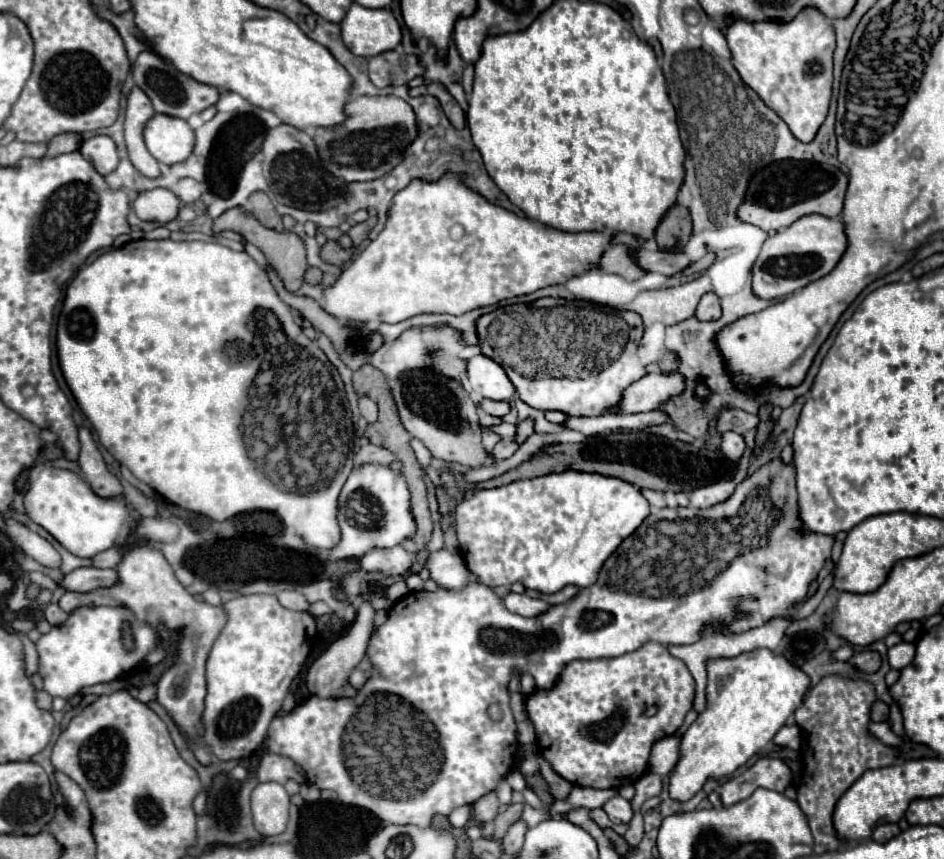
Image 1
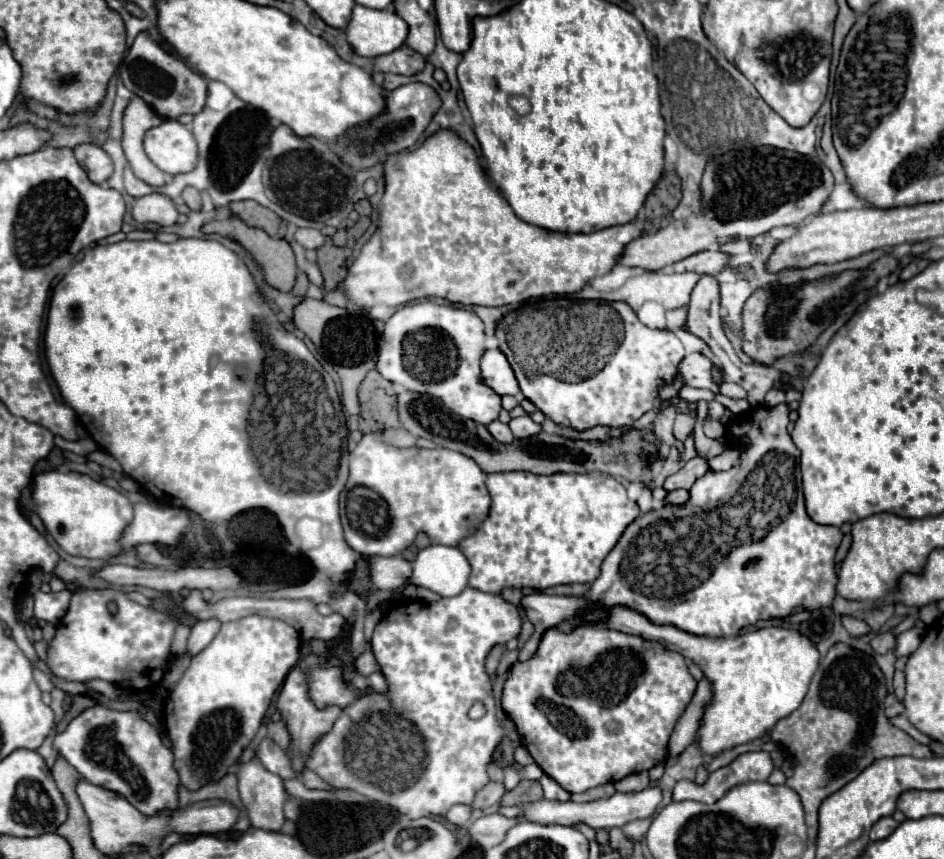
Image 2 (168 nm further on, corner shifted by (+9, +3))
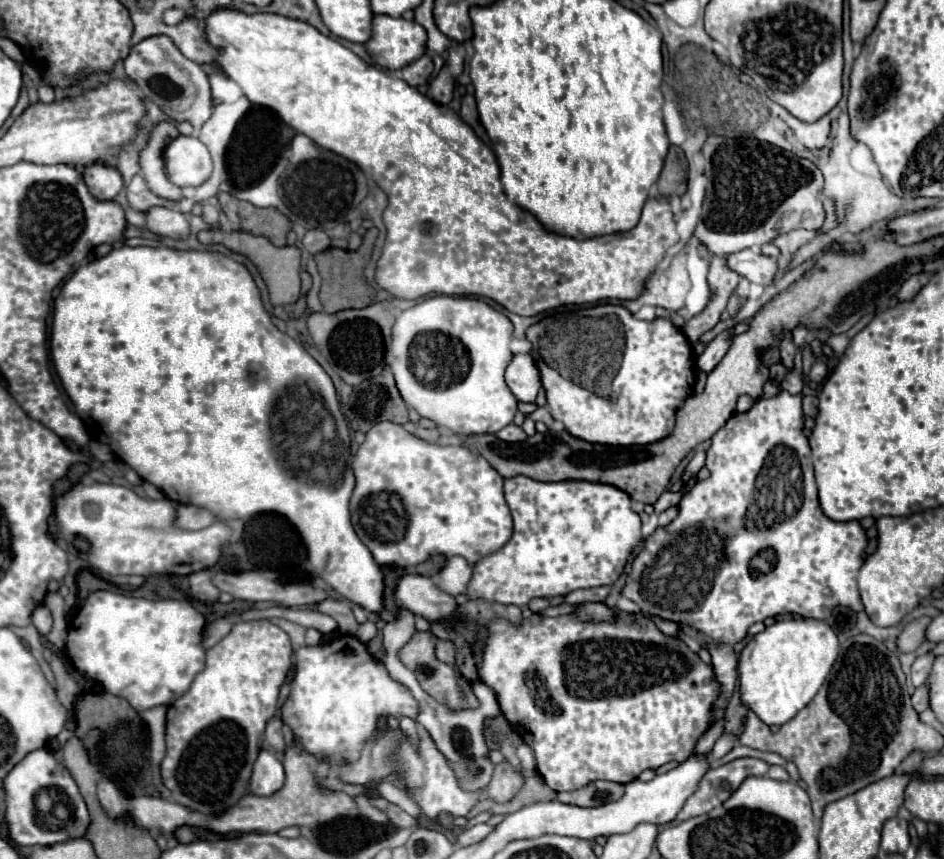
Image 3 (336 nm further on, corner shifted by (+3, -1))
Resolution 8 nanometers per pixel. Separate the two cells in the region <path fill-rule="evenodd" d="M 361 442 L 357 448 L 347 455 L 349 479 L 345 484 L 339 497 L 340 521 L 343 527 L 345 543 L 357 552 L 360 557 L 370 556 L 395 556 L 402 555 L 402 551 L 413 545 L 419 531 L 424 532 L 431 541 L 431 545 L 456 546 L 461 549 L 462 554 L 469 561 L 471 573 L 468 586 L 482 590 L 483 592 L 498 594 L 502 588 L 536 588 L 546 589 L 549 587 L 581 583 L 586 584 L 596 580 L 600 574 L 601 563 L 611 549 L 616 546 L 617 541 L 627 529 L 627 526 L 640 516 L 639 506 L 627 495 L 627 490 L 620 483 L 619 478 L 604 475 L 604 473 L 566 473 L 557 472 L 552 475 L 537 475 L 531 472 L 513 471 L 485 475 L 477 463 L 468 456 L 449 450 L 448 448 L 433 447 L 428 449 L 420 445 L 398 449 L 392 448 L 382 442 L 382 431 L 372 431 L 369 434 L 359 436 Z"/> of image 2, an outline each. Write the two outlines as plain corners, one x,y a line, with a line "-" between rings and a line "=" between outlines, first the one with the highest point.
372,431
369,434
359,436
359,438
361,442
357,444
357,448
355,448
351,454
346,454
346,458
349,462
349,479
347,479
347,484
345,484
342,492
340,492
339,509
345,543
347,543
353,551
357,552
360,557
402,555
404,549
413,545
413,541
415,541
419,531
424,532
424,534
428,536
431,545
457,547
458,542
465,538
465,536
468,536
477,524
487,517
490,507
490,496
486,487
485,474
473,459
460,454
460,452
442,447
428,449
425,445
423,445
423,448
419,448
420,445
417,445
405,449
392,448
388,446
388,444
382,442
382,431
=
513,471
485,475
490,496
487,517
461,539
457,548
469,561
471,573
468,586
483,592
498,594
502,588
536,588
581,583
596,580
601,563
627,529
640,516
639,506
627,495
619,478
604,473
566,473
537,475

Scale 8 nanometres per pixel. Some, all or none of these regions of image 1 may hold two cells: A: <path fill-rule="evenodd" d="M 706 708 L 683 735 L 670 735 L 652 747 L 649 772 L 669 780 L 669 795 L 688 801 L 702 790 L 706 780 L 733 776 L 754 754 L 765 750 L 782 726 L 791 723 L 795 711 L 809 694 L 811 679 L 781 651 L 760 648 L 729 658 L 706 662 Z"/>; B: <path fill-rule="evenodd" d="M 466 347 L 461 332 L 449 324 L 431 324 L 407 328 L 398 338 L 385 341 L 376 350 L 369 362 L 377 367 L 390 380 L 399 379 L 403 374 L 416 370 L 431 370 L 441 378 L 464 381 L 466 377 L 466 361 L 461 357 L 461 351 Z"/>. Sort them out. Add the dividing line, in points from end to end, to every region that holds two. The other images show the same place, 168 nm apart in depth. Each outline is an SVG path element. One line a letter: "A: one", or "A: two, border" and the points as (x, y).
A: two, border (683, 735), (679, 746), (680, 756), (669, 777)
B: one

